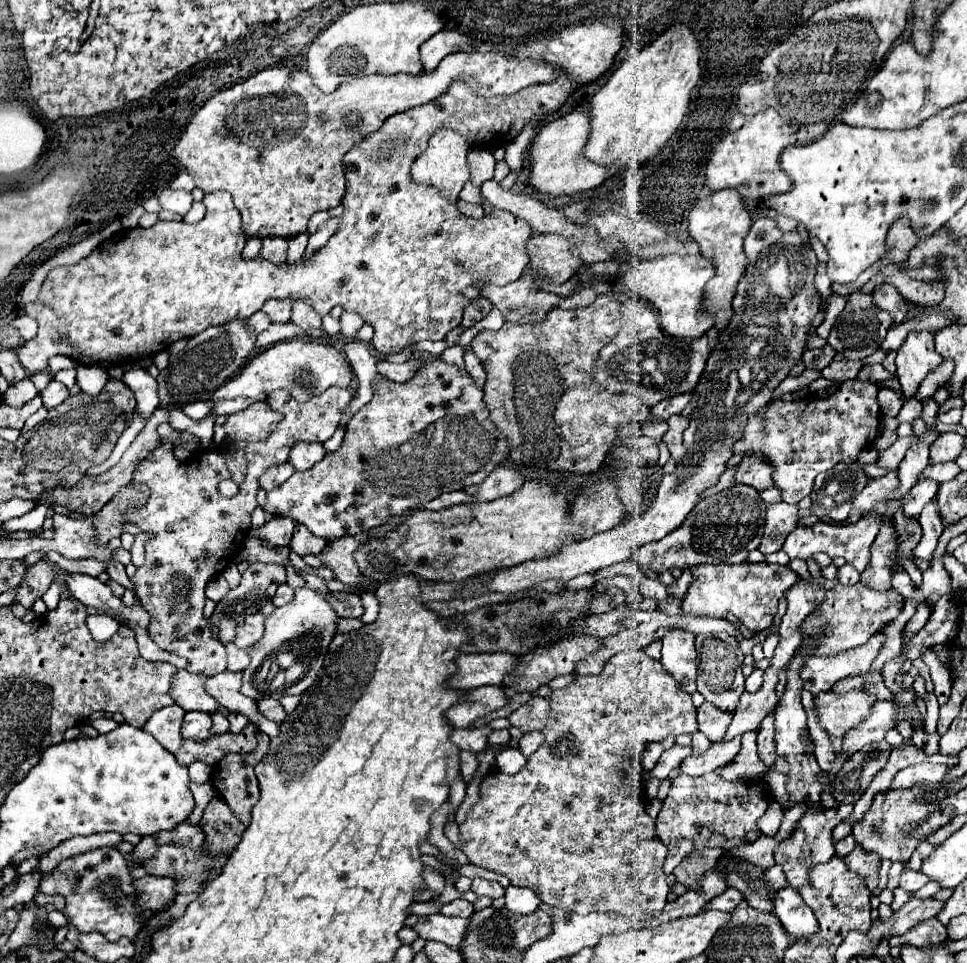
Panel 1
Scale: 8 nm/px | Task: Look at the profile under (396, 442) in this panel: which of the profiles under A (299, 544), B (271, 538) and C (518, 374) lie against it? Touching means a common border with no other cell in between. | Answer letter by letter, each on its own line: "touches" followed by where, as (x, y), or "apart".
A: touches (313, 532)
B: touches (286, 517)
C: touches (495, 426)

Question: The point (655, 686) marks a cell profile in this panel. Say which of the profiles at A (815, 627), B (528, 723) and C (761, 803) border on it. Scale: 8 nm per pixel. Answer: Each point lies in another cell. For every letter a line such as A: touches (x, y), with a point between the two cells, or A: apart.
A: apart
B: touches (547, 714)
C: touches (665, 847)

